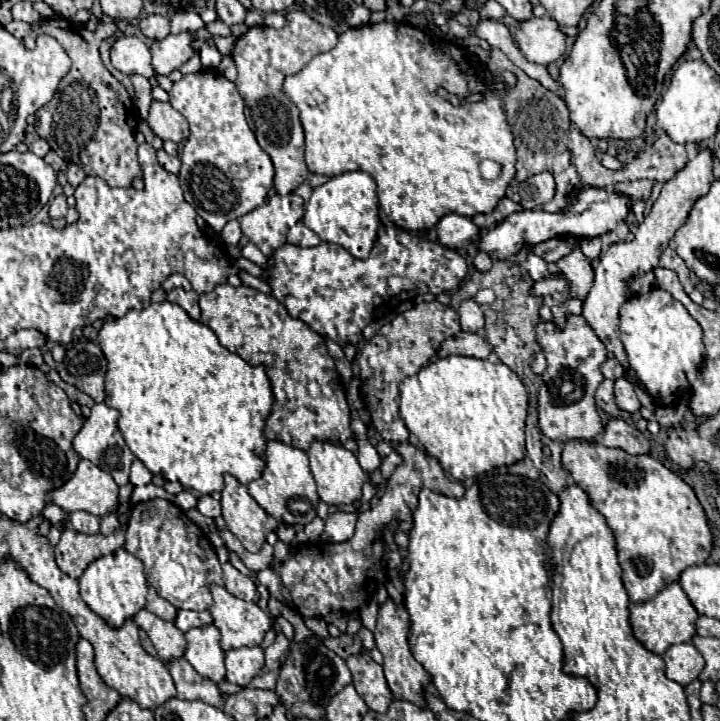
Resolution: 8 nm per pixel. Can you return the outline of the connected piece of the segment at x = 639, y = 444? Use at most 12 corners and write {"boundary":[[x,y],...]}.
{"boundary":[[610,418],[602,444],[650,454],[650,440],[622,418]]}

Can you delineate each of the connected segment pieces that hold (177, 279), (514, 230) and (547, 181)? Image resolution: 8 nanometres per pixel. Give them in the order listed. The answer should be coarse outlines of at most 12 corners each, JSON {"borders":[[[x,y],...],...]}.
{"borders":[[[172,274],[162,288],[190,290],[190,282],[182,274]],[[584,188],[560,212],[520,210],[482,234],[492,258],[570,234],[612,232],[630,198]],[[552,172],[514,182],[506,196],[522,208],[550,202],[556,194]]]}

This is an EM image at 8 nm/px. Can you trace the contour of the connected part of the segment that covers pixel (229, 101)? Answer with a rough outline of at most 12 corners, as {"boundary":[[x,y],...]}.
{"boundary":[[218,70],[174,82],[178,176],[216,232],[266,202],[272,160]]}

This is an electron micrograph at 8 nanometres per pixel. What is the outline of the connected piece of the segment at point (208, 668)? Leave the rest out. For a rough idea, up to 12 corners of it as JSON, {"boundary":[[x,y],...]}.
{"boundary":[[216,626],[190,628],[184,658],[212,682],[224,680]]}

